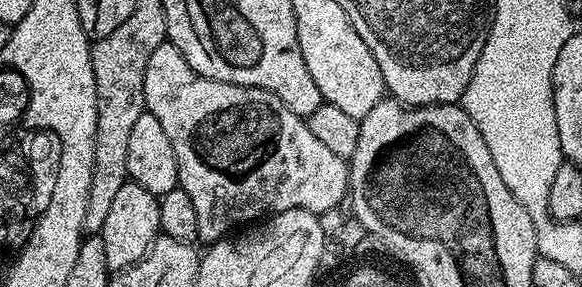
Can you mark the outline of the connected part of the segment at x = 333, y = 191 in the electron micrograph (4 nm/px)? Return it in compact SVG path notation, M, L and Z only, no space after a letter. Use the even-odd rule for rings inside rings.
M163 43L160 47L156 47L156 51L152 51L152 55L148 59L147 70L144 71L143 95L146 100L145 112L156 115L156 119L160 119L160 127L164 127L164 132L168 134L168 139L172 142L172 151L176 151L178 184L184 191L188 191L188 196L191 197L192 203L196 207L198 241L201 244L204 243L203 246L209 247L215 241L229 238L231 234L238 231L233 231L233 229L238 229L241 225L248 224L249 221L261 222L275 213L283 213L289 209L303 209L309 213L320 214L329 209L339 208L343 204L341 201L344 201L348 193L347 158L328 151L328 147L324 147L324 143L320 143L320 139L316 139L316 135L312 135L312 131L308 131L305 120L296 116L292 111L288 111L288 107L284 107L284 103L280 103L280 99L276 99L276 95L251 85L233 85L202 77L192 67L188 67L182 52L169 43Z

